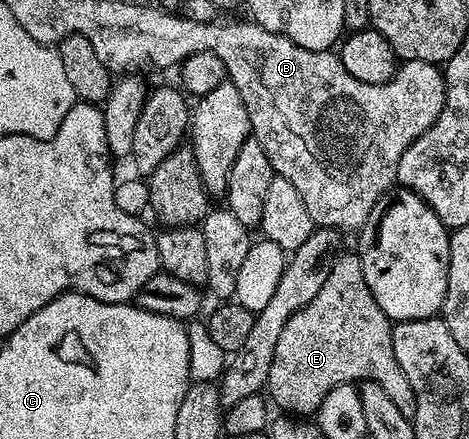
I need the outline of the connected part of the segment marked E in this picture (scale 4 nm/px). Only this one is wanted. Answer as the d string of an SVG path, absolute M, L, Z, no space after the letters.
M340 254L331 262L329 278L325 278L325 286L317 293L317 298L293 314L289 322L285 322L285 330L281 330L281 339L277 341L277 350L273 350L273 366L269 366L266 395L270 403L275 404L287 414L299 418L307 418L319 411L321 402L333 386L341 386L348 382L376 380L385 389L385 394L401 410L401 414L414 417L417 410L417 398L413 394L413 386L409 386L409 378L405 378L405 370L397 363L397 354L393 354L393 338L391 330L393 321L377 306L377 298L369 290L365 282L365 270L361 266L358 255Z

